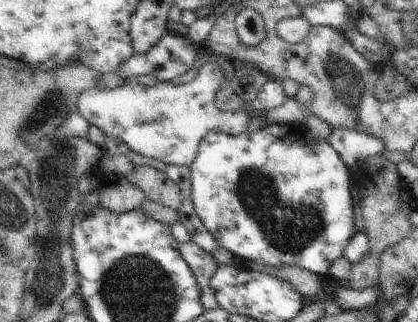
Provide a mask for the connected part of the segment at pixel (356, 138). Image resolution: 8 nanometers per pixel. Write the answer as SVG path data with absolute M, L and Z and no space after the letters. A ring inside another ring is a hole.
M342 127L331 129L327 143L340 155L342 162L350 170L360 161L366 161L370 155L383 154L386 149L382 139Z

